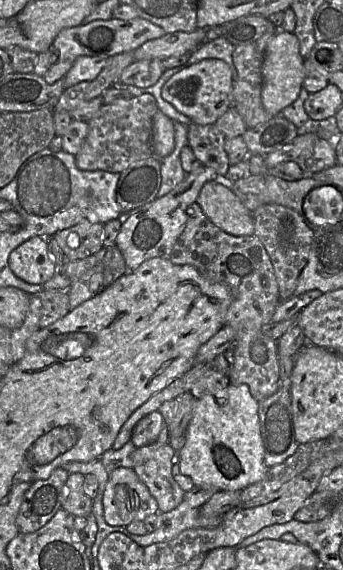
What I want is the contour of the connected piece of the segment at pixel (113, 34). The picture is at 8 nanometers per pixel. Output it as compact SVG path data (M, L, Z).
M144 18L132 20L96 20L88 24L65 28L61 30L52 43L52 49L57 54L57 61L42 76L48 84L53 84L62 79L72 68L80 56L109 58L123 52L133 52L147 41L160 38L166 32L163 28Z

